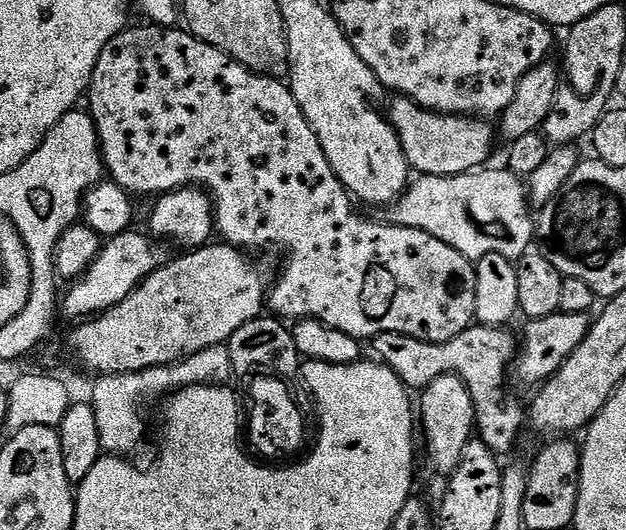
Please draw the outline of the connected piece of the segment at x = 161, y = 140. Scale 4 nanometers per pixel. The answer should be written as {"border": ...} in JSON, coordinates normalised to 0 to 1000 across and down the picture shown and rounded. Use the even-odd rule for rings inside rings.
{"border":[[[227,43],[222,55],[203,51],[193,62],[187,62],[173,81],[173,89],[166,89],[166,96],[160,96],[153,134],[144,151],[142,191],[141,211],[157,249],[157,275],[163,281],[163,308],[174,340],[184,342],[190,353],[209,368],[222,368],[220,364],[257,368],[275,364],[280,357],[292,353],[327,353],[339,374],[339,400],[347,445],[359,460],[388,474],[401,474],[399,470],[406,468],[425,470],[430,462],[446,462],[447,468],[463,475],[463,487],[457,492],[457,509],[446,523],[442,517],[428,553],[430,581],[438,581],[439,585],[433,585],[446,600],[465,598],[465,608],[470,609],[484,602],[510,606],[537,625],[550,625],[550,632],[573,640],[583,640],[583,636],[596,640],[605,636],[609,628],[637,628],[690,647],[709,647],[716,640],[728,640],[728,632],[735,632],[759,611],[759,494],[735,481],[735,474],[716,466],[716,458],[703,458],[703,451],[696,451],[677,436],[665,436],[658,428],[628,421],[609,425],[604,417],[583,417],[581,411],[572,409],[570,398],[565,396],[567,381],[543,345],[540,332],[530,323],[530,315],[518,292],[518,277],[511,277],[511,262],[505,262],[505,247],[498,247],[492,225],[486,225],[486,209],[479,209],[462,158],[455,151],[403,138],[382,115],[372,115],[356,92],[347,92],[326,81],[296,53]]]}

